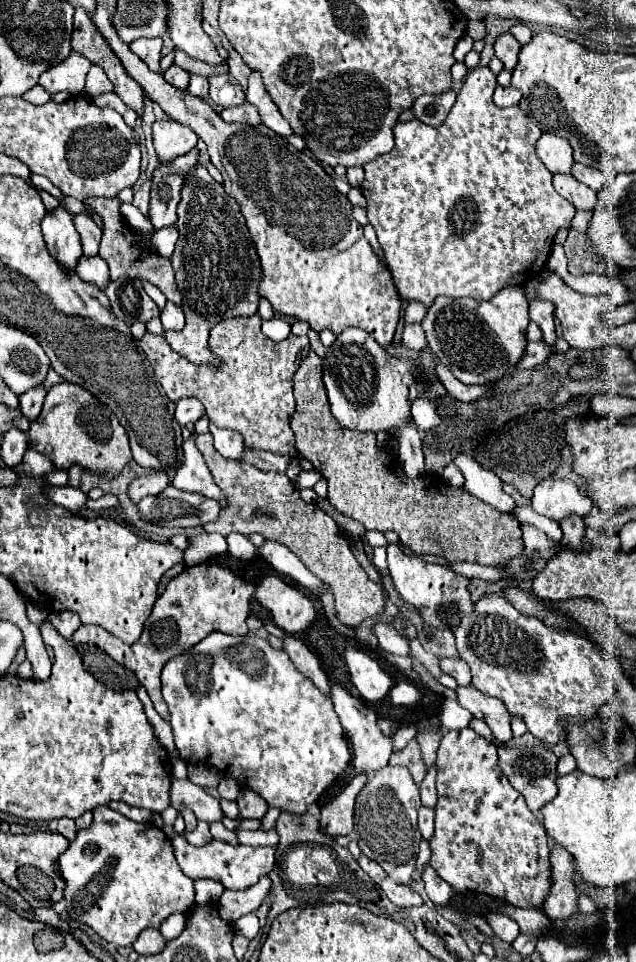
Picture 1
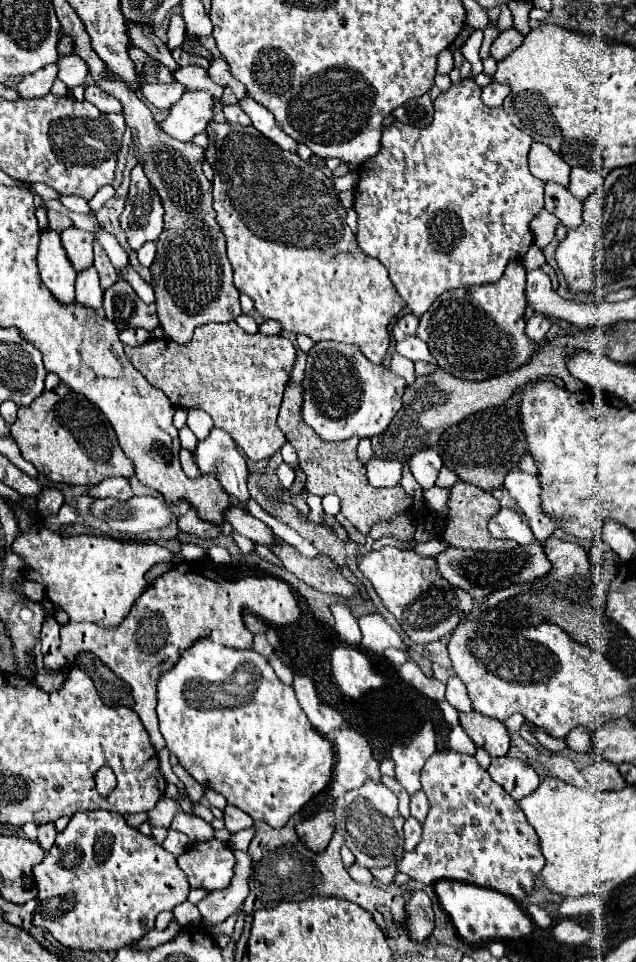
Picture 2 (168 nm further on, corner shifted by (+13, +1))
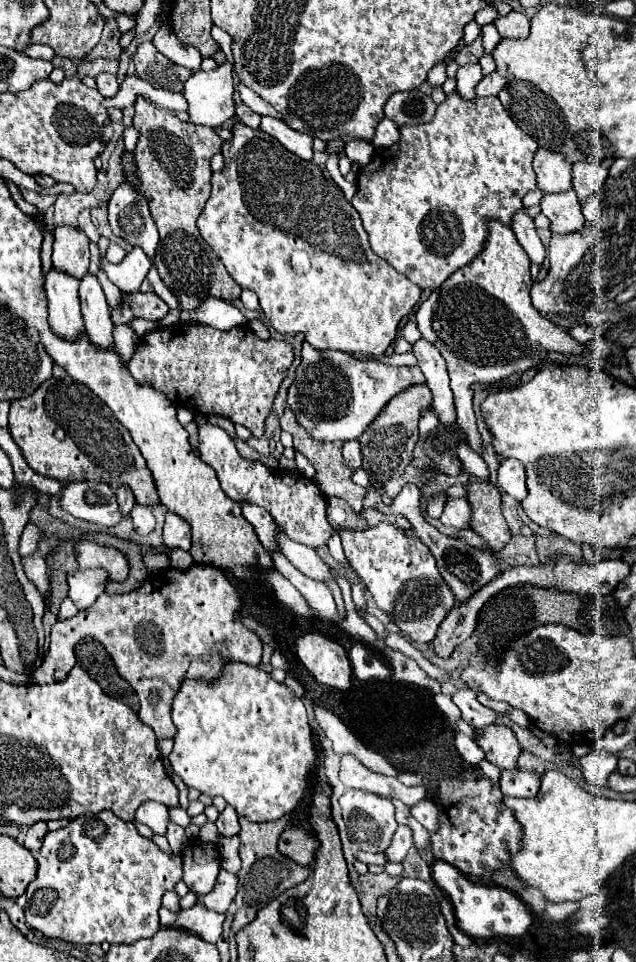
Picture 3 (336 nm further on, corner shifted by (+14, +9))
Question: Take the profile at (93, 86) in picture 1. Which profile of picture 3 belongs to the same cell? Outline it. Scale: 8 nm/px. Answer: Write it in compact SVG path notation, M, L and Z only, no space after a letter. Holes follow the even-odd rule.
M27 44L27 48L23 50L25 56L31 56L31 58L39 58L39 60L51 60L55 54L51 52L49 46L43 46L43 44Z

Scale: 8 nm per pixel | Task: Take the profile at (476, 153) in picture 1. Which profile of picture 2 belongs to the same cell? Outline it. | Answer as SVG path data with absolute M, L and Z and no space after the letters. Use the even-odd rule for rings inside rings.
M474 30L470 34L470 38L464 42L462 46L462 54L464 58L470 62L472 72L468 78L464 78L460 84L452 84L450 90L442 92L436 98L436 114L430 126L426 128L416 128L416 126L408 126L404 122L392 122L390 126L386 126L382 130L382 150L368 158L366 162L362 162L358 166L358 174L360 180L354 188L354 210L358 214L358 234L356 234L356 242L360 246L360 250L372 258L378 258L382 262L382 266L388 270L388 276L396 288L396 292L402 296L402 300L406 302L408 310L416 316L422 316L430 304L444 292L448 290L456 290L456 288L470 288L470 286L482 286L482 284L494 284L500 280L506 264L510 260L522 260L524 254L528 252L528 248L534 242L532 230L530 230L530 220L544 210L544 182L534 178L528 170L528 150L532 144L532 138L528 134L524 134L522 130L518 130L510 118L506 116L504 108L488 108L482 104L480 100L480 86L474 82L474 76L478 76L482 72L482 60L478 56L482 44L482 30Z

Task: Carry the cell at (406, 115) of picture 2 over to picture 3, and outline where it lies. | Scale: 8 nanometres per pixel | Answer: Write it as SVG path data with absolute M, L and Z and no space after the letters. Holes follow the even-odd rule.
M419 90L395 92L385 104L385 116L393 120L397 126L409 124L425 124L435 116L435 104L429 96Z

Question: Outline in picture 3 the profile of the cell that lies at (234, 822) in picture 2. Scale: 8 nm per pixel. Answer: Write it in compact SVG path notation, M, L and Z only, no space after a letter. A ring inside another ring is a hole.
M227 806L227 808L219 814L219 818L217 818L215 824L217 824L217 828L219 828L219 834L225 836L225 838L239 834L239 816L237 816L237 812L233 812L231 806Z

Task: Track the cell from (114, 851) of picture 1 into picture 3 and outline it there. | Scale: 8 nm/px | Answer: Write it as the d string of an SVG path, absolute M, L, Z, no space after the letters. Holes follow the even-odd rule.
M113 812L85 814L69 822L65 828L47 832L43 846L37 852L37 876L25 890L27 906L25 920L33 930L49 938L59 938L73 944L133 944L153 936L161 924L157 910L161 896L181 880L181 858L161 852L153 840L143 838L133 822L123 822Z

